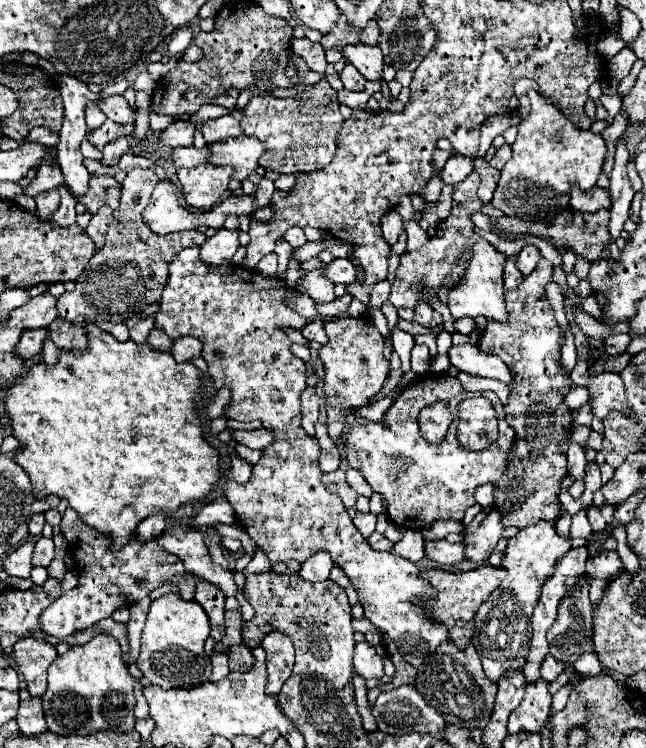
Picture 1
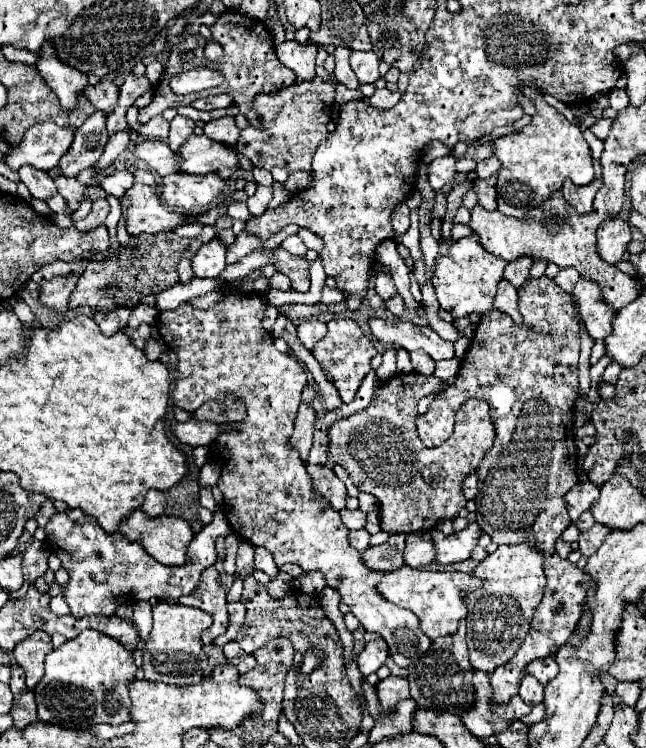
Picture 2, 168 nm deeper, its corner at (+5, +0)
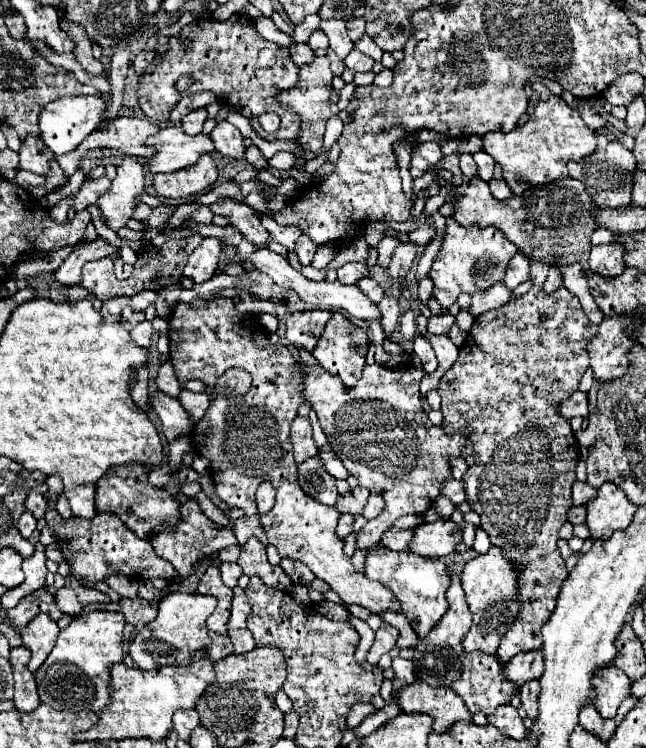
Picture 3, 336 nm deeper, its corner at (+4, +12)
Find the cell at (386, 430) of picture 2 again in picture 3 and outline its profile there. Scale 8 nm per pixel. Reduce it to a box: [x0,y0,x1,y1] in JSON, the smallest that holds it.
[299,364,467,550]

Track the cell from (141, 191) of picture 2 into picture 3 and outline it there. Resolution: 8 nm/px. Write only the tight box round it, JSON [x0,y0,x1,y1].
[97,158,143,230]

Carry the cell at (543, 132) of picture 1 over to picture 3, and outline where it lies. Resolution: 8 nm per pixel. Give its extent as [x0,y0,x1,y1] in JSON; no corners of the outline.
[483,82,597,194]

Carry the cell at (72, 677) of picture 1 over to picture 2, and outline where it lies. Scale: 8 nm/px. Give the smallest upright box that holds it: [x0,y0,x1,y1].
[34,630,136,730]

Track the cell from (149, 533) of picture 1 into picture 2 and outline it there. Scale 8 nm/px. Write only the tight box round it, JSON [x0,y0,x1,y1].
[142,492,164,516]

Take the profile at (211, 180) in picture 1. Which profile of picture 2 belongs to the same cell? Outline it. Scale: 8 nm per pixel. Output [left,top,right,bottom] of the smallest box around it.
[162,172,226,212]

